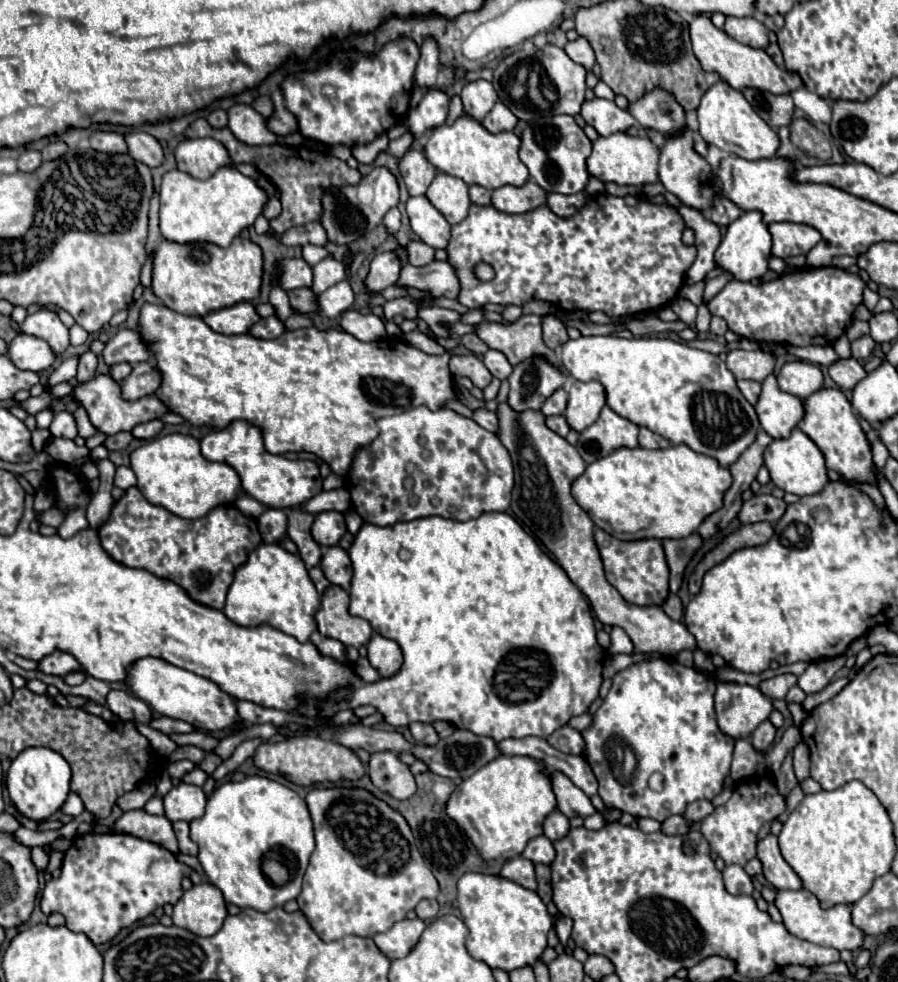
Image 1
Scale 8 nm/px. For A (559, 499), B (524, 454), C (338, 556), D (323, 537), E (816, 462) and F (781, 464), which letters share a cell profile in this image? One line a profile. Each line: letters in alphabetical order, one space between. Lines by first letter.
A B
C
D
E F

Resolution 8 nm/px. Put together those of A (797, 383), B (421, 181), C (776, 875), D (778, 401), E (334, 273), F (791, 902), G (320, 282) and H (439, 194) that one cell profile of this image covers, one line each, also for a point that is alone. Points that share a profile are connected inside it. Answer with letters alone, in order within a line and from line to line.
A
B
C
D
E G
F
H

